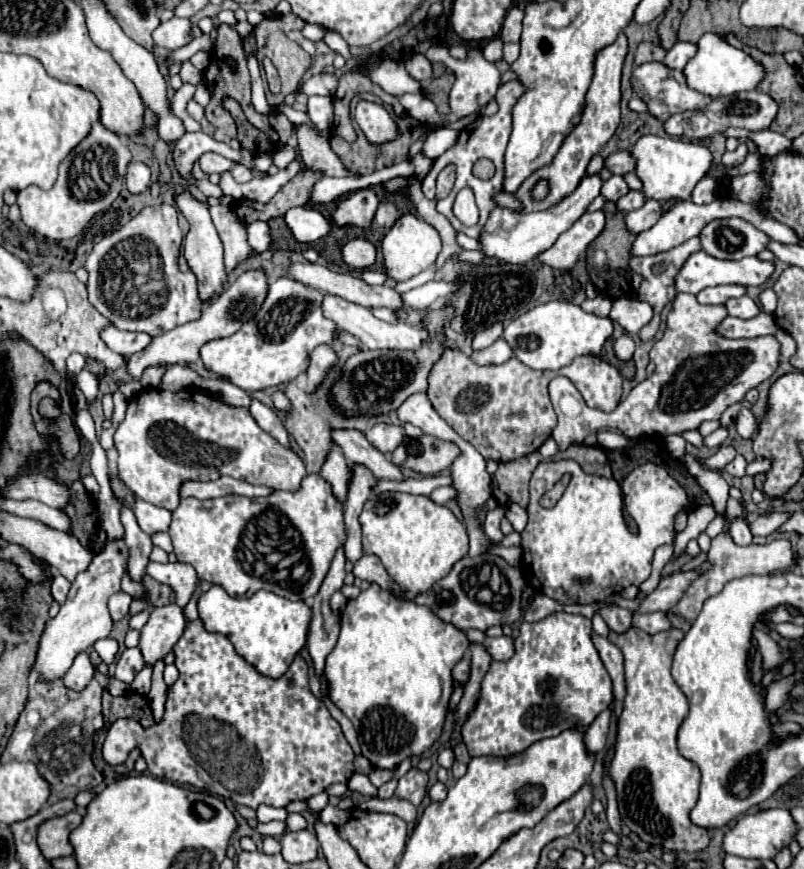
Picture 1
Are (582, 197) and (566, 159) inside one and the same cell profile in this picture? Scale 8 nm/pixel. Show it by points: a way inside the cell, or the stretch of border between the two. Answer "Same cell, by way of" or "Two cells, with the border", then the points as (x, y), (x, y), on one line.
Two cells, with the border (522, 211), (526, 213), (545, 211), (557, 205), (564, 197), (571, 195), (578, 188), (580, 181), (586, 175)

